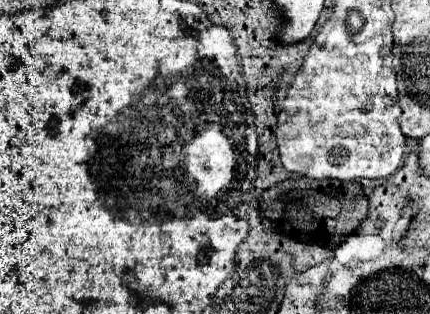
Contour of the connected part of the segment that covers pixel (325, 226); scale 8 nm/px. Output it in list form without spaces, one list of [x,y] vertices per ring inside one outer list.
[[[289,179],[267,189],[259,197],[261,215],[277,225],[277,231],[299,243],[321,243],[335,249],[367,217],[367,197],[357,181]]]

